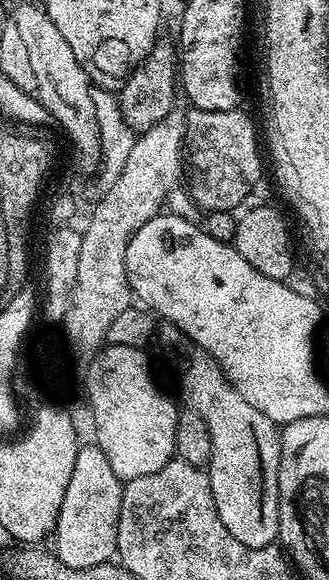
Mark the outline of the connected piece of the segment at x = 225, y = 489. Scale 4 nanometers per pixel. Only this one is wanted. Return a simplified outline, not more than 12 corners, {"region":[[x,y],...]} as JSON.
{"region":[[173,324],[158,330],[205,419],[217,515],[250,549],[279,535],[280,426]]}

